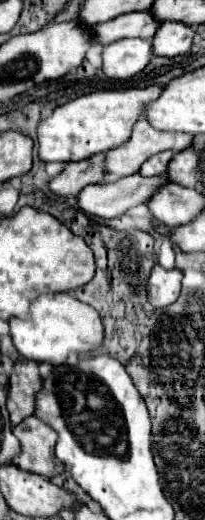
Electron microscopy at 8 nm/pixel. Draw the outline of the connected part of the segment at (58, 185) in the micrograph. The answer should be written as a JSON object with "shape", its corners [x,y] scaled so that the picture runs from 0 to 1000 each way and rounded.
{"shape":[[[463,296],[395,312],[327,312],[307,331],[239,346],[239,365],[278,377],[346,377],[346,373],[366,377],[424,354],[502,346],[512,327],[493,315],[502,315],[493,296]]]}

